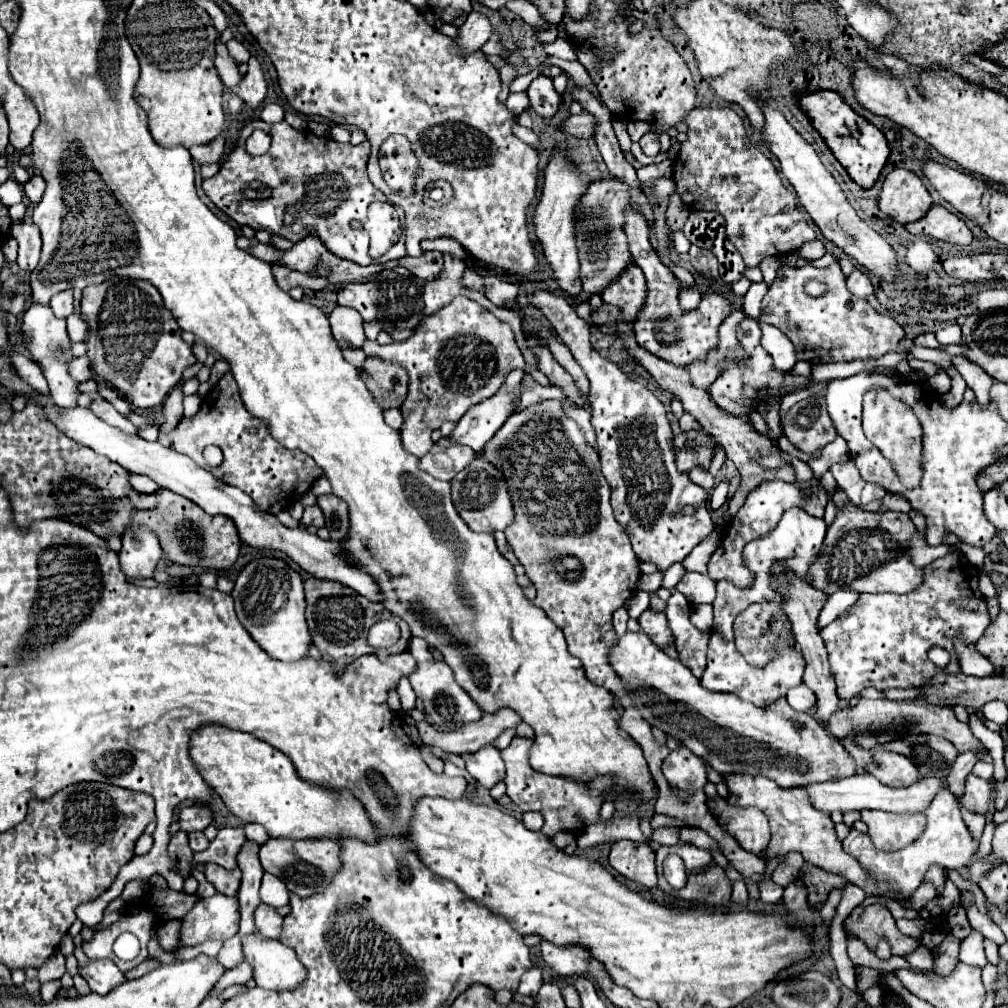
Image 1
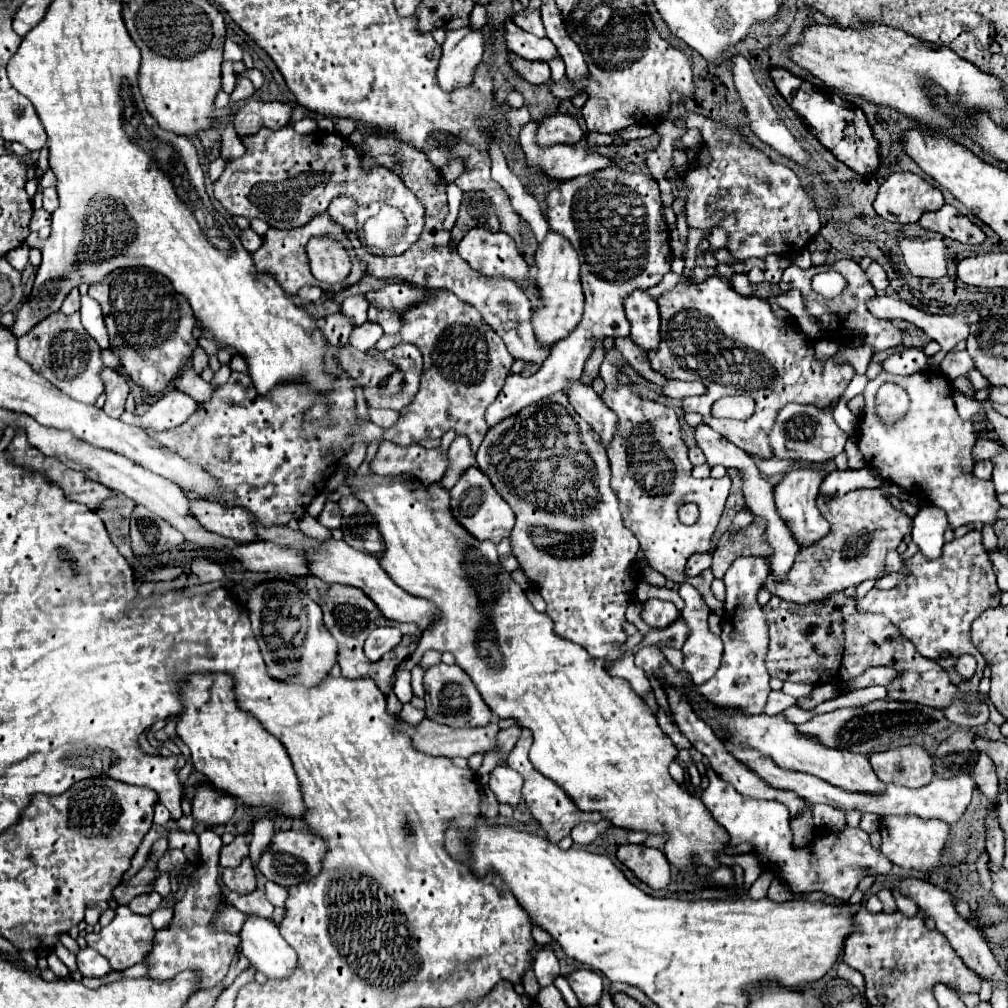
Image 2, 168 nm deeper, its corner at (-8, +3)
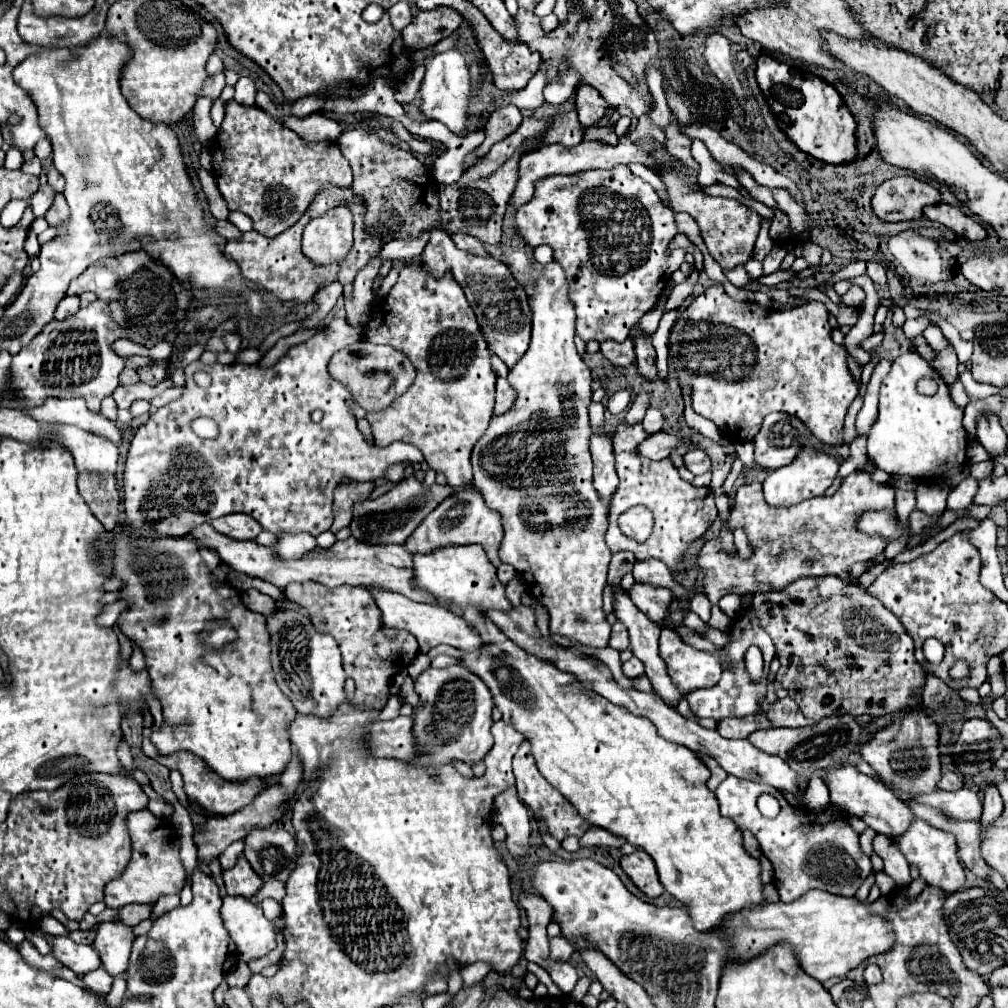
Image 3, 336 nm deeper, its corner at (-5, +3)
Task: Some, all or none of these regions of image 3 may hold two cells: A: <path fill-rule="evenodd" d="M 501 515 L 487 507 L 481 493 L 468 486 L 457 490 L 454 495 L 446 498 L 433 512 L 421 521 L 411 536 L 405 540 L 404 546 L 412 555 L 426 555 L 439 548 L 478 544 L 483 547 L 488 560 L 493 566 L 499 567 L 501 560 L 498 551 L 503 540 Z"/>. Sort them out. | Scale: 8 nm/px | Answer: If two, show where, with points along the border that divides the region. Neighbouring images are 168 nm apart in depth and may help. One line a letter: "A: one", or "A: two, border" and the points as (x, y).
A: one

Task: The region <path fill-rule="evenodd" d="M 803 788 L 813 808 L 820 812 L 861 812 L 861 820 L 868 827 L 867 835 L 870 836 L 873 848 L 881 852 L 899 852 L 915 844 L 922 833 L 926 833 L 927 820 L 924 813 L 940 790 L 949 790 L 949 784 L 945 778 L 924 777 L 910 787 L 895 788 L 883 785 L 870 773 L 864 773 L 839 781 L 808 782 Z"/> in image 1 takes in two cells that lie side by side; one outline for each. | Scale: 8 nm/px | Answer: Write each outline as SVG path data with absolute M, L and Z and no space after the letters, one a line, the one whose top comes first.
M864 773L845 777L839 781L808 782L807 785L803 785L803 788L808 793L813 808L824 813L843 814L849 811L863 812L868 809L900 814L924 814L940 790L949 790L949 784L945 778L924 777L910 787L895 788L883 785L870 773Z
M879 810L861 812L861 820L868 827L867 835L873 848L881 852L899 852L915 844L926 833L927 820L922 813L900 814Z

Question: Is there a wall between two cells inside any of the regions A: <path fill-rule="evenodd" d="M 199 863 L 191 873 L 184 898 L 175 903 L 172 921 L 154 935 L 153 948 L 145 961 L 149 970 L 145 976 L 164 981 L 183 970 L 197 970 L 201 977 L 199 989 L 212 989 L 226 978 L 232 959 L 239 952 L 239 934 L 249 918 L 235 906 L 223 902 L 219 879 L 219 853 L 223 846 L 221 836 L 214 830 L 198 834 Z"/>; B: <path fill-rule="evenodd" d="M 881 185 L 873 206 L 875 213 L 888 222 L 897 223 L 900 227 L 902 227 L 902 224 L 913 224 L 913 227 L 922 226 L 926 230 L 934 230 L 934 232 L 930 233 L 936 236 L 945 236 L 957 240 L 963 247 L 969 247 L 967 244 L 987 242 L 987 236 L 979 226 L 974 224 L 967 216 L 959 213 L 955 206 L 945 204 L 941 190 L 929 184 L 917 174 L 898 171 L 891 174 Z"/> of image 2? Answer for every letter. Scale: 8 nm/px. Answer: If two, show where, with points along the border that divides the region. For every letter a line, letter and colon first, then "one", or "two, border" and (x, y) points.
A: two, border (223, 902), (213, 913), (210, 925), (214, 929), (238, 935)
B: two, border (944, 205), (935, 211), (926, 212), (915, 223), (916, 225)

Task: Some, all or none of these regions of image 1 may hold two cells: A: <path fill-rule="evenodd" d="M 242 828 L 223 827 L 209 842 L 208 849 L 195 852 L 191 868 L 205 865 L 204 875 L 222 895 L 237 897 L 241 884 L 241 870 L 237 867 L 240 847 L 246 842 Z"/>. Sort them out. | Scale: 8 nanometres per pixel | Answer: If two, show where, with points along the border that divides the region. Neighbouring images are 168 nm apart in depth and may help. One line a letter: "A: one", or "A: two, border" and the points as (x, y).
A: two, border (204, 864), (215, 863), (229, 869), (236, 866)

